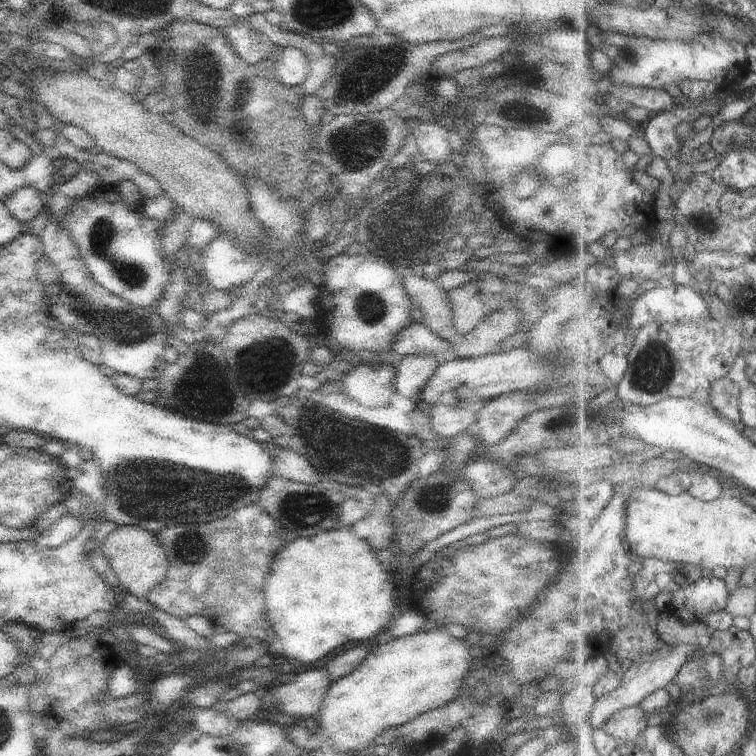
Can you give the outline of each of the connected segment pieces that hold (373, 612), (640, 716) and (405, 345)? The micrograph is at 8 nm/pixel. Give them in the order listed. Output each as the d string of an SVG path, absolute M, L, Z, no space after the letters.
M332 528L316 536L298 537L285 543L274 556L265 586L268 622L282 642L282 653L314 666L325 662L328 654L348 642L364 642L386 631L396 618L397 586L393 580L368 541L358 537L354 530Z
M634 706L617 712L603 729L622 743L631 742L645 733L650 714L642 706Z
M412 321L396 334L394 344L392 344L392 351L394 356L402 358L408 354L434 354L437 358L442 358L444 354L452 352L452 345L443 338L436 336L426 322Z

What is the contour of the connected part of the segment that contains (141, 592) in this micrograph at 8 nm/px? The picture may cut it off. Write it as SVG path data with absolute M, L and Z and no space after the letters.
M122 525L114 528L104 540L102 552L106 555L111 569L116 573L127 593L138 598L146 599L153 588L166 578L169 570L168 556L155 533L139 526Z

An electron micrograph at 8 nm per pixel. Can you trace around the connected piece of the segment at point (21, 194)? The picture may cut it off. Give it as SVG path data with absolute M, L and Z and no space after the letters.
M22 187L4 200L10 214L20 222L33 222L34 218L45 208L45 197L32 187Z

